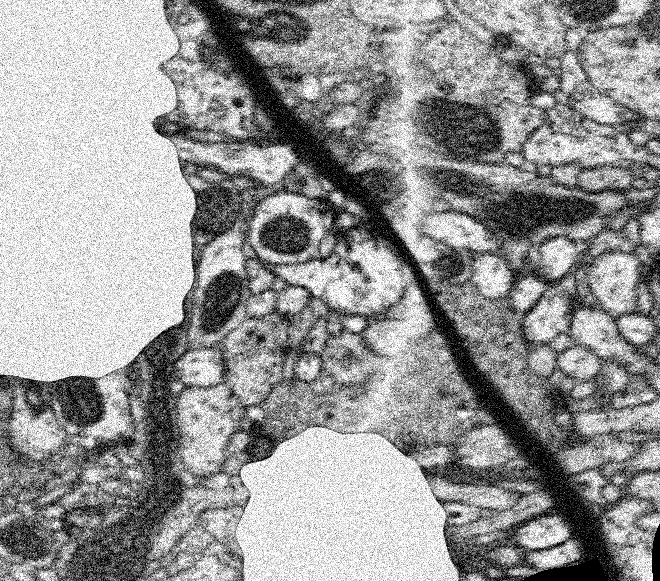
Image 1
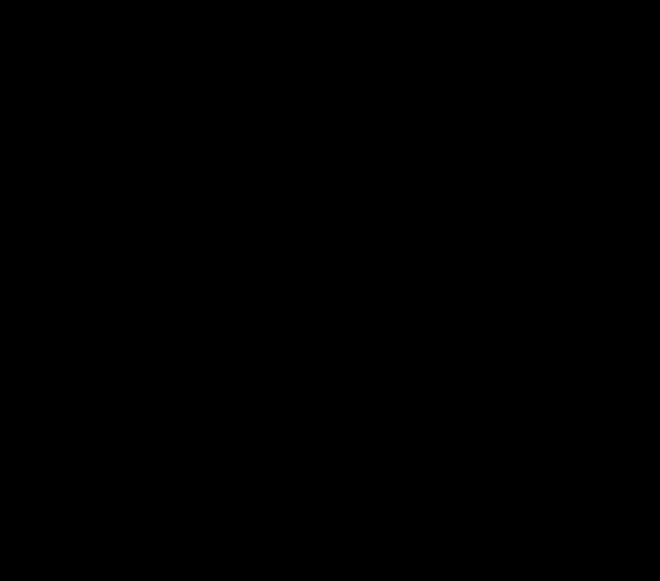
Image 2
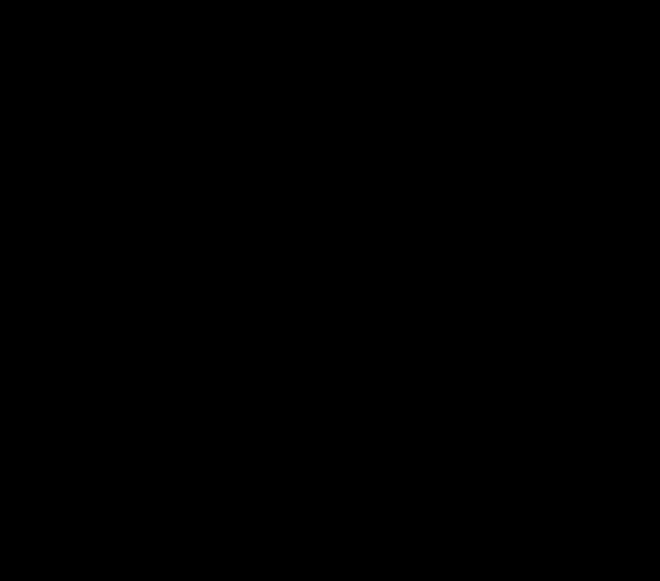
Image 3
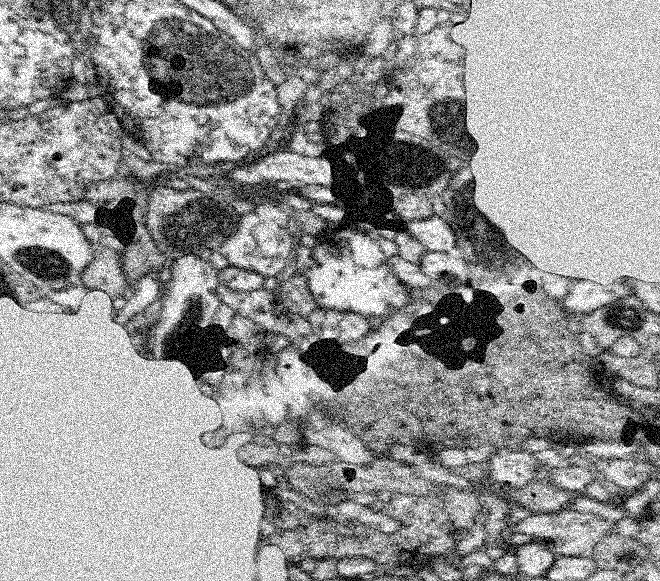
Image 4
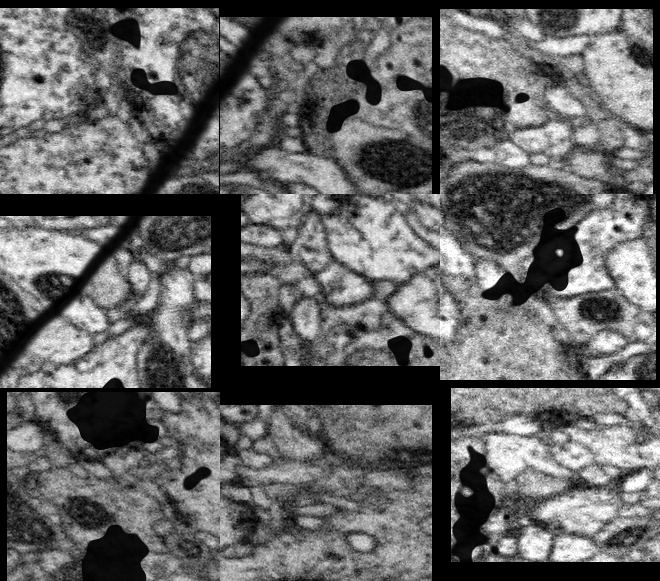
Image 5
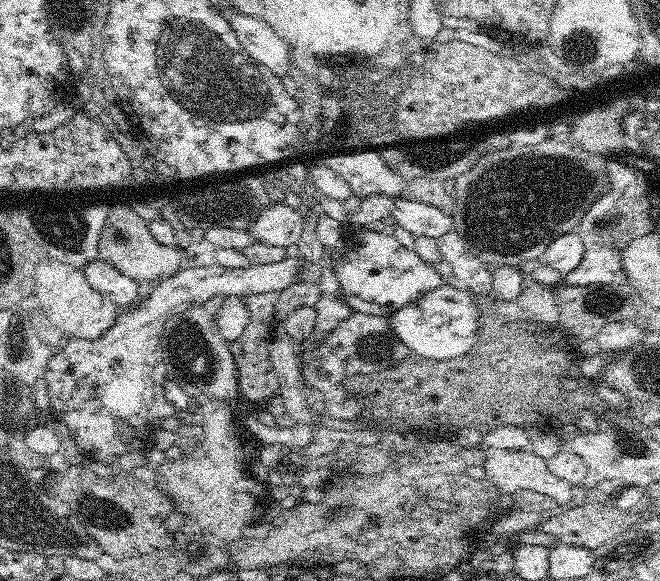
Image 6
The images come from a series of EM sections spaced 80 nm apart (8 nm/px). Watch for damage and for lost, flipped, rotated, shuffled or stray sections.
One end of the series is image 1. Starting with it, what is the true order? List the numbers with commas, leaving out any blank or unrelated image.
1, 4, 5, 6

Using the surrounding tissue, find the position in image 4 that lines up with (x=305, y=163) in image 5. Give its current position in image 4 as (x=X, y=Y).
(x=324, y=168)

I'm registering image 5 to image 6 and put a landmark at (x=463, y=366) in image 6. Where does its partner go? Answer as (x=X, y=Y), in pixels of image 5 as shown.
(x=451, y=364)

